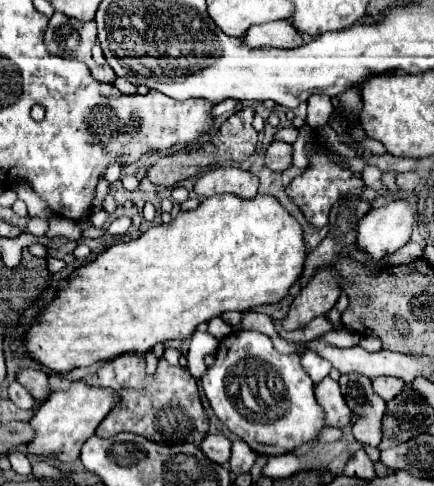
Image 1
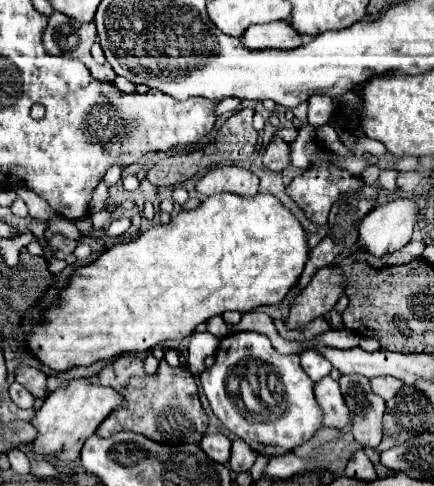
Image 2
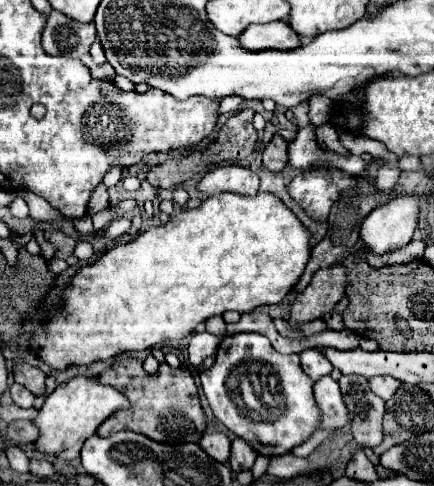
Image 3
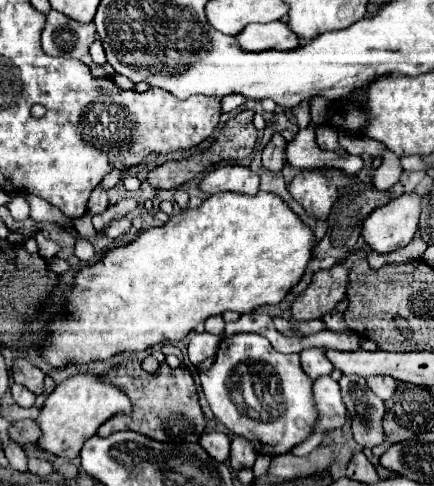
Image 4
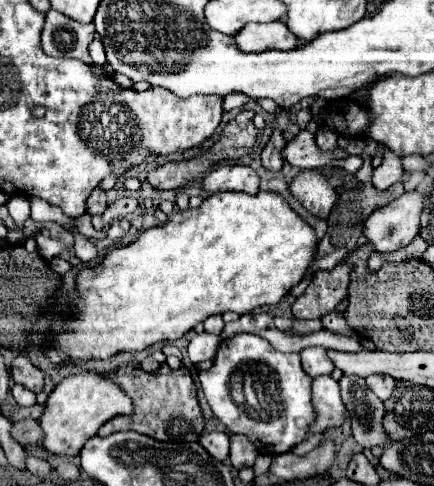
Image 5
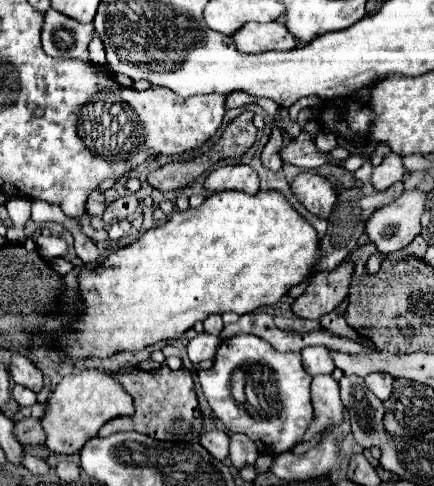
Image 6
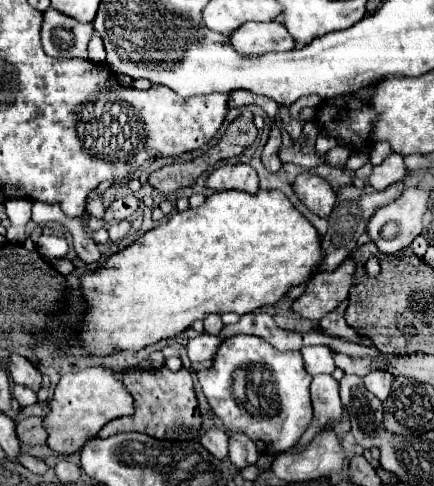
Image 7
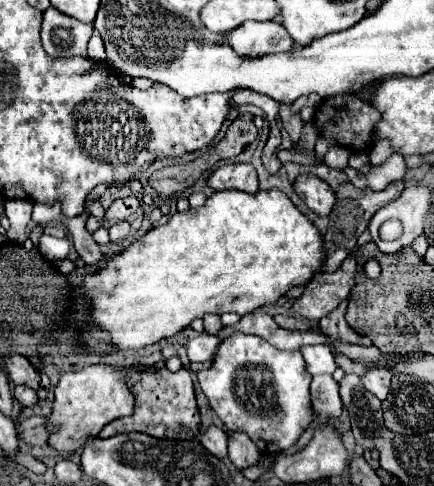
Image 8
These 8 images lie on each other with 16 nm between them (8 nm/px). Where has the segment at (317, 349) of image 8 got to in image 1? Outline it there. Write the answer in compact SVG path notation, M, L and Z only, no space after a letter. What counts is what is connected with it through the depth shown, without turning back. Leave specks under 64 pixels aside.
M306 350L302 356L302 368L306 370L306 374L314 380L314 382L320 382L324 376L330 374L332 370L332 364L328 360L324 360L322 356L318 356L316 352L312 350Z

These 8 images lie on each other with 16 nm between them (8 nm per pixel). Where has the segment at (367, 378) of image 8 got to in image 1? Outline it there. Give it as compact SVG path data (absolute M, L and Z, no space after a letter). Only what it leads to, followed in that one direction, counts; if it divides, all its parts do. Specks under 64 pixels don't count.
M378 376L372 380L372 388L378 396L382 396L388 402L392 396L396 396L400 392L400 388L404 388L404 382L398 378L392 378L392 376Z

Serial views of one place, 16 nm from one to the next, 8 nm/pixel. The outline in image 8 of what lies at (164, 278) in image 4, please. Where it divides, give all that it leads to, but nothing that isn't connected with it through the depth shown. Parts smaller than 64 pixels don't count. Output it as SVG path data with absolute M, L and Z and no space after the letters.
M278 188L272 190L260 190L256 194L246 194L240 190L222 190L222 192L214 192L204 206L200 208L190 208L186 212L178 212L174 214L166 224L160 224L156 228L152 228L146 236L142 236L140 240L136 240L130 248L126 248L124 252L120 252L118 256L114 256L112 260L108 260L106 268L100 270L98 274L86 276L84 278L84 286L86 286L86 294L92 300L92 324L90 324L90 332L84 336L86 342L90 344L90 350L94 352L108 352L108 346L116 346L116 348L132 348L132 350L140 350L148 344L154 344L162 338L174 336L176 332L180 332L182 328L186 328L194 318L202 318L208 312L214 314L224 314L224 312L236 312L240 316L254 312L260 306L272 304L276 302L282 294L286 294L288 290L296 288L296 286L304 286L308 284L316 274L324 272L322 270L324 264L324 236L320 234L320 230L292 204L292 200Z

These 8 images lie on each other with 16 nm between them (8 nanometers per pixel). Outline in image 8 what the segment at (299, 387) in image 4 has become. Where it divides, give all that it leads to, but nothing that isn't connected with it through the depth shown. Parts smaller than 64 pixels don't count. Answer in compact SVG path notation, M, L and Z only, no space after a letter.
M232 332L228 338L220 342L210 370L202 370L196 376L210 406L222 418L224 426L228 430L246 432L250 440L260 448L262 454L276 454L284 448L290 448L312 420L312 406L310 406L310 392L308 392L312 376L304 368L304 358L298 350L296 352L278 350L276 346L262 340L260 336Z

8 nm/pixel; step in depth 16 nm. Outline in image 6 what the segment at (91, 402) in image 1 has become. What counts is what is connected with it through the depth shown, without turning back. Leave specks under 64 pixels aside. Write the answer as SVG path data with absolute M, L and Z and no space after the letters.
M86 368L78 374L66 374L54 388L48 400L48 412L42 416L42 426L46 430L46 446L62 456L76 454L90 438L94 438L106 422L118 416L128 416L134 412L132 396L124 392L124 386L116 380L116 374L100 368Z

